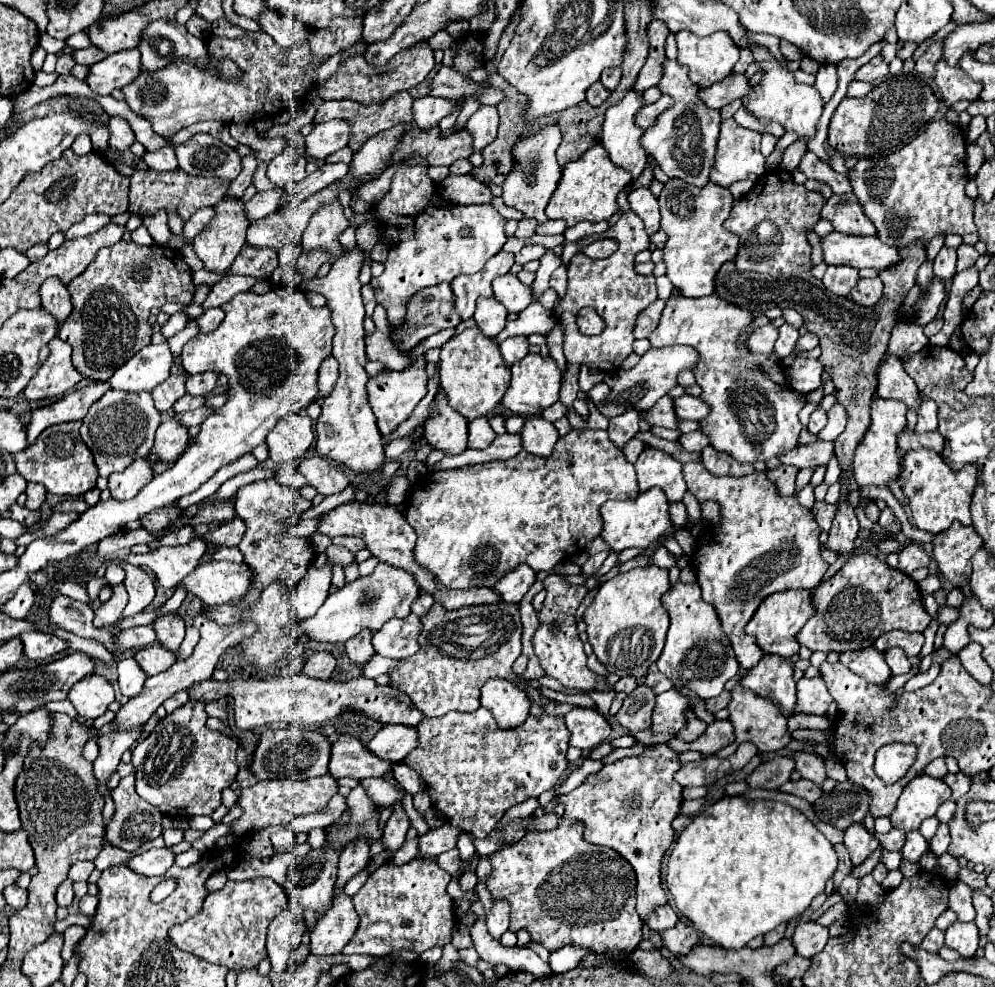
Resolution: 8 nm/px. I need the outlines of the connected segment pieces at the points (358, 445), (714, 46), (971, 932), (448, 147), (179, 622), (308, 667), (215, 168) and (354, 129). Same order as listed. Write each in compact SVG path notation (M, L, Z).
M356 246L356 248L346 248L346 256L336 258L332 262L330 272L324 278L312 278L308 282L302 282L300 288L308 292L318 292L326 296L328 308L332 314L332 324L336 328L334 336L334 348L332 356L340 364L340 376L334 386L334 390L322 400L322 414L316 422L316 448L322 456L340 462L348 466L350 470L356 472L372 472L378 466L384 464L384 444L382 436L378 434L376 428L376 418L368 406L366 398L366 382L368 374L364 372L366 364L366 352L364 352L364 304L360 296L360 270L366 260L366 252Z
M682 30L676 34L676 42L678 64L688 66L688 76L698 88L708 88L724 80L738 62L740 50L724 32L700 38L688 30Z
M954 922L946 930L946 946L962 958L974 958L978 950L978 928L974 922Z
M434 126L434 130L410 130L410 134L406 134L406 138L402 138L402 142L394 148L394 162L390 164L396 164L410 154L418 154L426 158L430 166L450 166L460 158L470 158L472 152L472 138L468 130L442 138L440 128Z
M176 614L174 616L162 616L154 622L154 628L156 628L156 634L158 634L158 642L166 650L170 650L178 656L178 646L184 640L184 628L186 628L184 620L178 618Z
M312 652L304 664L302 674L310 678L328 680L336 668L336 658L330 652Z
M196 134L176 148L180 168L190 176L234 180L240 174L242 160L234 148L210 134Z
M398 92L390 100L386 100L382 104L370 104L370 106L364 106L364 104L358 104L358 102L352 102L352 100L340 100L340 102L338 100L326 100L326 102L322 102L322 106L318 106L316 116L314 116L314 124L322 124L322 122L328 122L332 118L350 122L350 142L348 142L348 148L352 152L358 152L358 146L362 146L362 142L366 138L372 138L374 134L378 134L382 130L390 130L396 124L410 124L410 126L414 126L412 102L414 102L414 98L408 92Z

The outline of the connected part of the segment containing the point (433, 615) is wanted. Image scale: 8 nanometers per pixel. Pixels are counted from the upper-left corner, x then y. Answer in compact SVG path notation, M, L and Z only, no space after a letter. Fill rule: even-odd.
M434 602L432 610L426 612L426 616L422 616L422 632L418 636L418 644L420 650L410 656L410 658L402 658L398 660L398 666L388 670L390 676L390 686L402 690L414 704L414 708L418 708L424 716L442 716L450 710L454 712L474 712L478 710L480 702L480 688L486 680L490 678L504 678L510 682L526 682L532 688L538 688L545 697L552 698L560 703L570 703L580 706L580 708L596 708L594 700L586 694L570 695L557 692L549 688L545 688L538 684L538 680L522 680L522 676L518 676L512 670L514 660L520 656L522 652L522 622L520 622L520 606L518 604L506 604L506 602L498 602L498 604L482 604L482 606L470 606L470 608L478 608L476 614L470 616L456 616L456 610L446 610L440 602Z

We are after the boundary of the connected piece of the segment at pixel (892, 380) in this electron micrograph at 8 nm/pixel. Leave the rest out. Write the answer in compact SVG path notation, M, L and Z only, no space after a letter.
M886 356L880 360L876 368L876 378L878 378L878 388L876 394L880 398L892 398L892 400L902 400L908 408L918 408L922 402L922 394L916 388L914 380L906 374L900 358Z

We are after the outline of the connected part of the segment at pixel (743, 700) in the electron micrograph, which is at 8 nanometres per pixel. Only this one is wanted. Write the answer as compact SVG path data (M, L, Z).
M734 688L732 690L732 702L728 704L728 710L730 710L730 722L734 724L735 741L719 750L715 754L718 758L727 758L732 755L739 744L743 742L756 744L758 752L764 754L764 752L778 752L778 750L782 750L792 740L792 736L788 732L788 726L786 726L788 720L784 718L780 706L776 706L774 702L770 702L766 698L758 698L750 690Z

